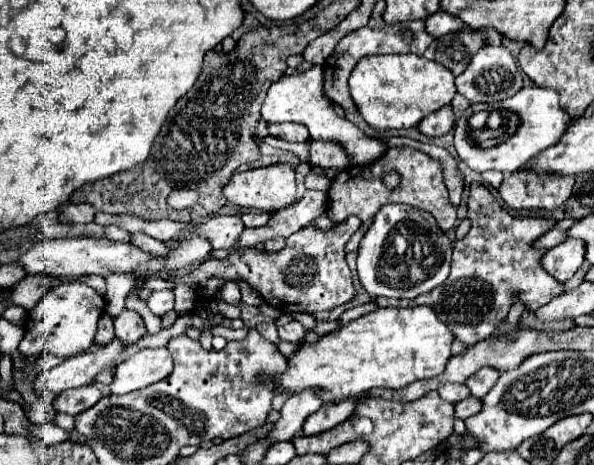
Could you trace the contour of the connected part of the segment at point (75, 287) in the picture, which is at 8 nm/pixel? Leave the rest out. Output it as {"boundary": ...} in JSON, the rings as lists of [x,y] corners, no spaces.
{"boundary":[[[67,282],[51,288],[41,302],[31,312],[31,322],[27,326],[25,338],[19,344],[19,352],[25,356],[39,356],[45,350],[53,356],[71,358],[87,352],[93,346],[97,332],[97,320],[105,310],[105,298],[99,296],[93,288],[81,282]]]}

